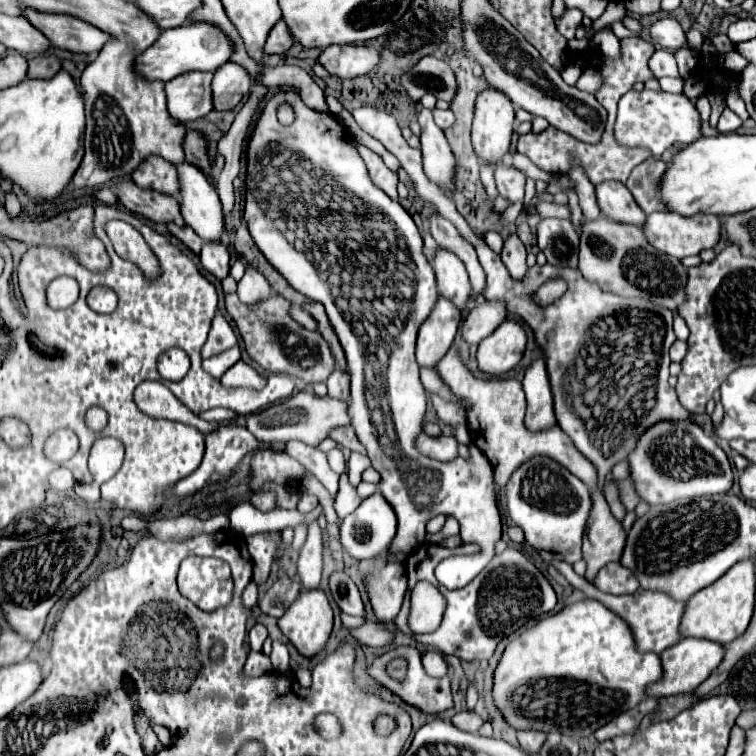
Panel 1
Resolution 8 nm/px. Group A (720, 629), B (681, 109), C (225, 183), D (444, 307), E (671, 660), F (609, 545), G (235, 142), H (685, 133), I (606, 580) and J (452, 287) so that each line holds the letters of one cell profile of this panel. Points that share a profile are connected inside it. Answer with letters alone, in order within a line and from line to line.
A
B H
C G
D
E
F
I
J

